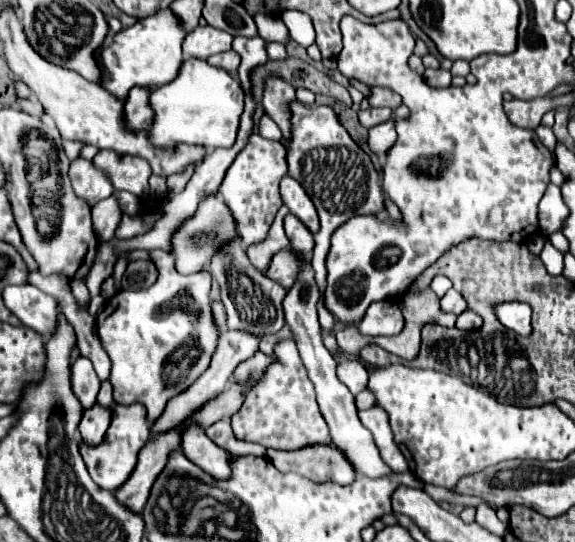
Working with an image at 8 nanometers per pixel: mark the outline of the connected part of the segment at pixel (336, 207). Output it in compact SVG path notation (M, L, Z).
M290 104L292 110L292 140L288 150L288 176L298 180L320 216L320 232L314 236L318 242L330 244L332 232L352 216L384 214L384 196L376 184L378 172L362 148L342 128L338 116L330 106L304 106Z

